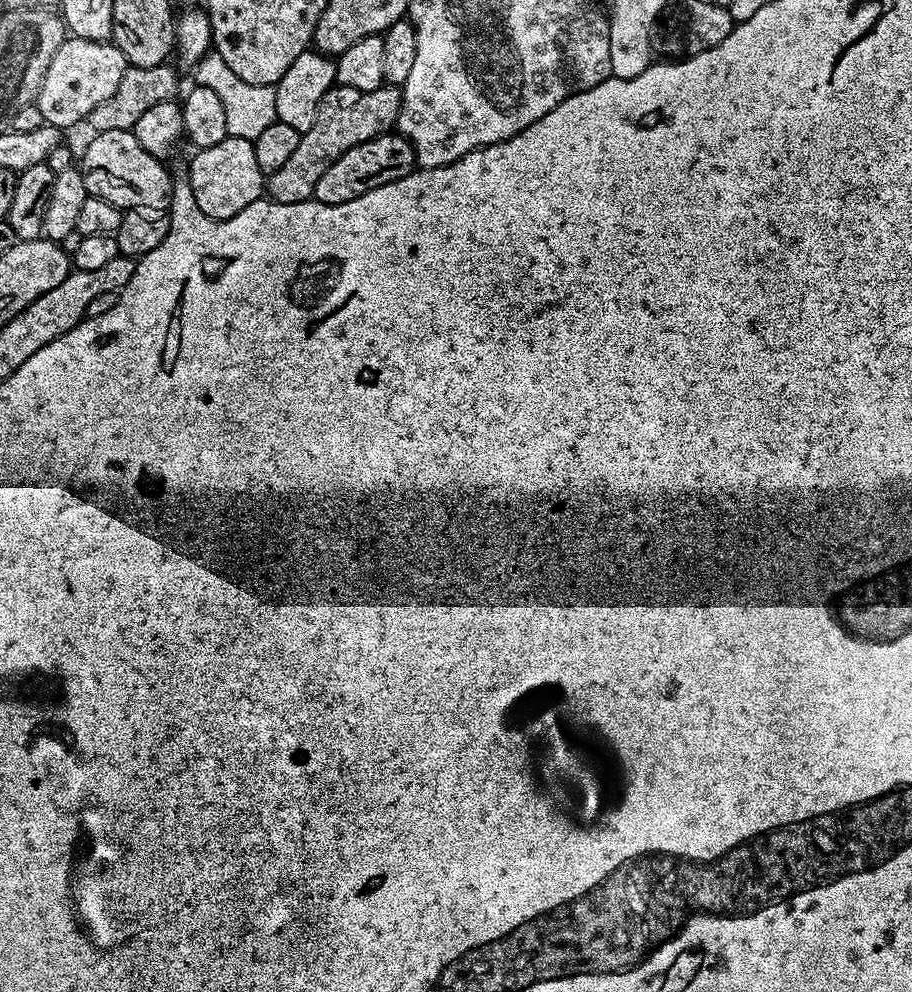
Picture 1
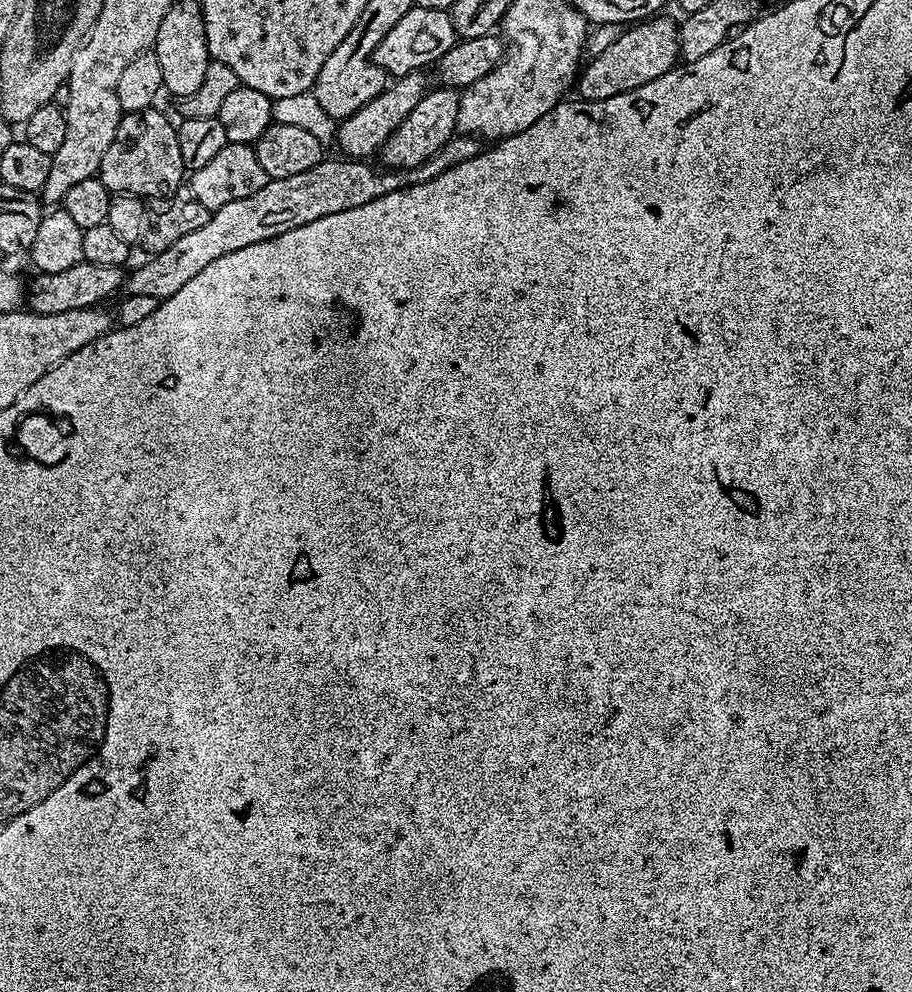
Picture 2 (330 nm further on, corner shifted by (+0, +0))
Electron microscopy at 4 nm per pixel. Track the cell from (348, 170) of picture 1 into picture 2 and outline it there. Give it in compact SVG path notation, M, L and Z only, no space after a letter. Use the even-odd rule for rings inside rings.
M436 86L425 92L418 106L414 106L414 110L406 114L406 118L380 149L378 156L379 159L384 159L383 167L388 170L411 168L421 164L423 160L429 160L435 152L442 150L442 146L446 146L446 142L457 135L459 105L460 92L457 89Z

